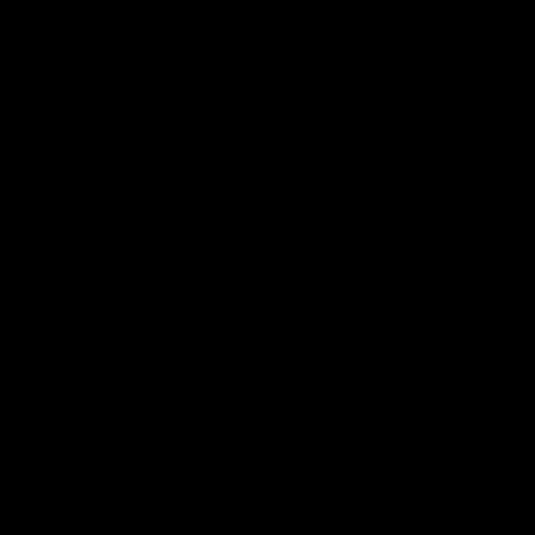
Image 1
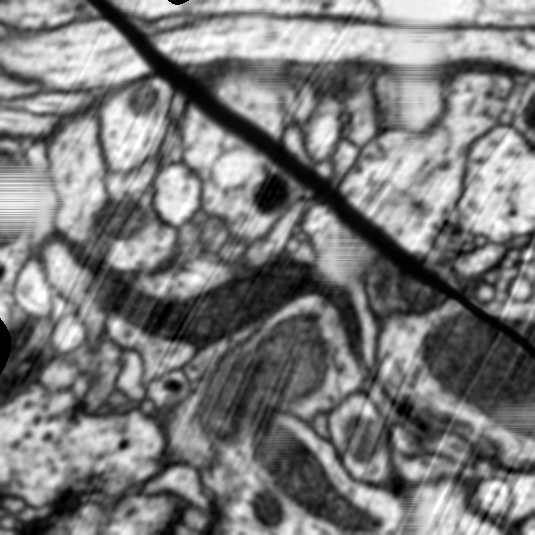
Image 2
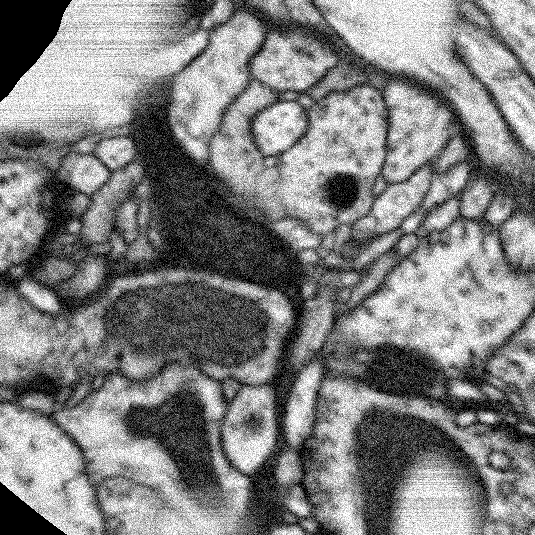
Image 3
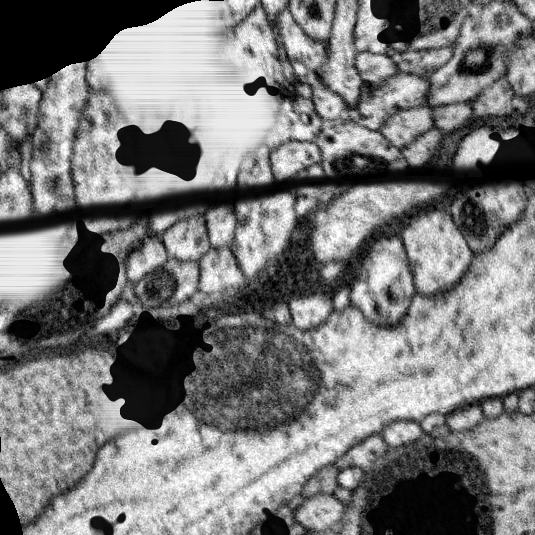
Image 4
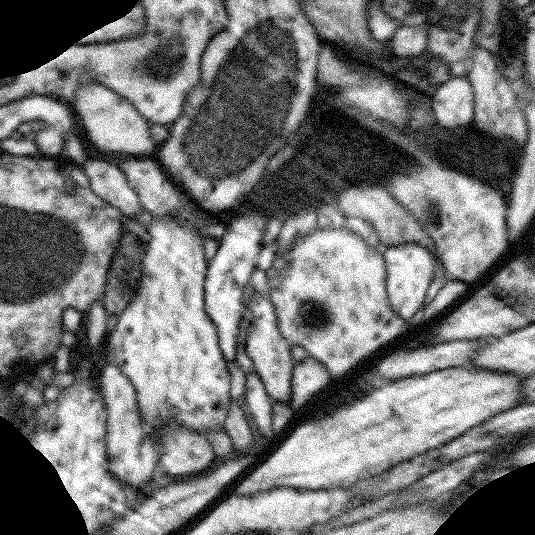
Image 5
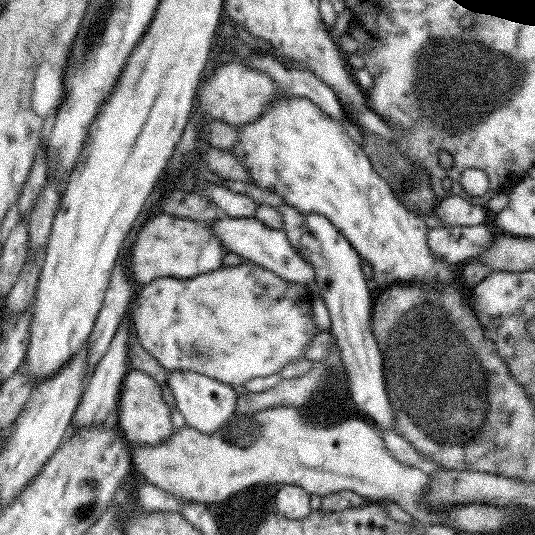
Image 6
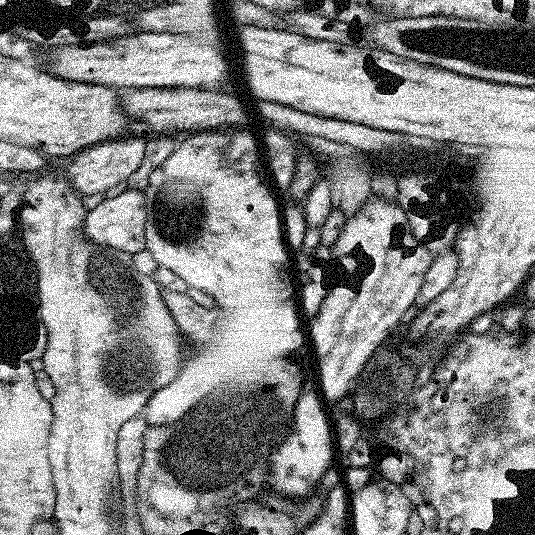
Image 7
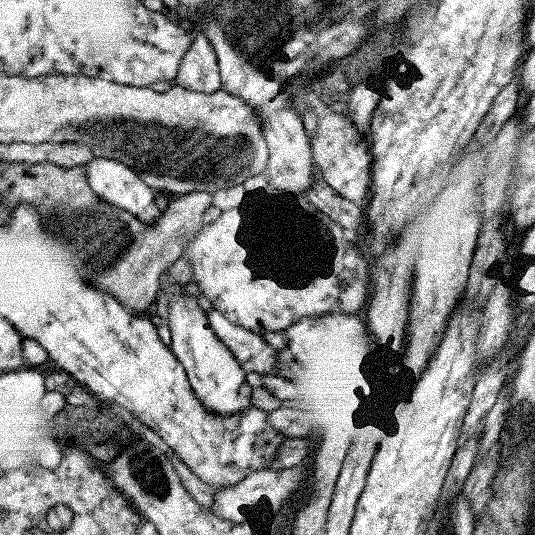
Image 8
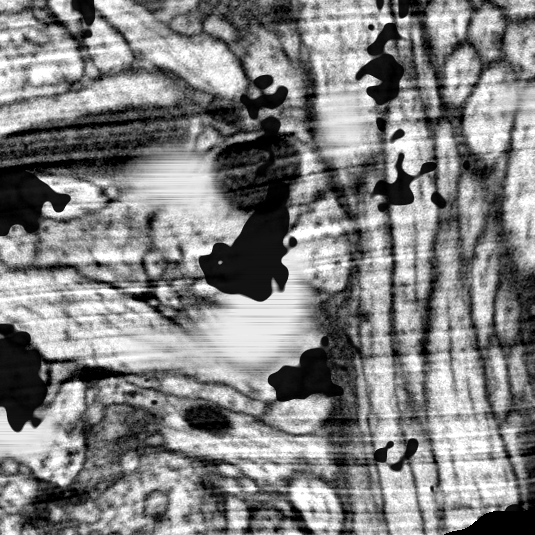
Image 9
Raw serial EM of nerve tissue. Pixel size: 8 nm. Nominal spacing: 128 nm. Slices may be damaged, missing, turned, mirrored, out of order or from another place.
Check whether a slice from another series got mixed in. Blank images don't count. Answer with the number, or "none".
4

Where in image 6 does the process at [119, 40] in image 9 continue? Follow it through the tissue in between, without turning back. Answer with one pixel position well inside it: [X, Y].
[292, 501]

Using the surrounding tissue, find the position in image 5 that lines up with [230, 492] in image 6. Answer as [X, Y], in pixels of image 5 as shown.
[494, 189]

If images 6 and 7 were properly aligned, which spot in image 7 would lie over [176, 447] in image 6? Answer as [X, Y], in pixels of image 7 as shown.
[77, 193]

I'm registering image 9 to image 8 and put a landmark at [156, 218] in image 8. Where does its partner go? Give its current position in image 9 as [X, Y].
[120, 212]

